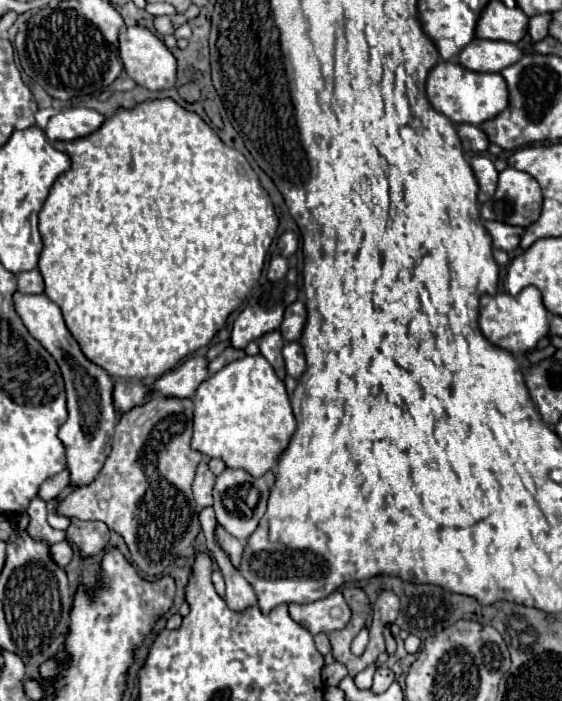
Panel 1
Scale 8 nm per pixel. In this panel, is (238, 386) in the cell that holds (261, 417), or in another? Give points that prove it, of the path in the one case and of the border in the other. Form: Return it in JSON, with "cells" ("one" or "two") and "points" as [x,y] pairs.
{"cells":"one","points":[[260,419]]}

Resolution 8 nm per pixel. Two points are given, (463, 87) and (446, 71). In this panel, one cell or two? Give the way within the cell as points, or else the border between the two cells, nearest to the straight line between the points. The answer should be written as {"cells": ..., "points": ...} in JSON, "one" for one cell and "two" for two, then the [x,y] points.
{"cells":"one","points":[[451,82]]}

